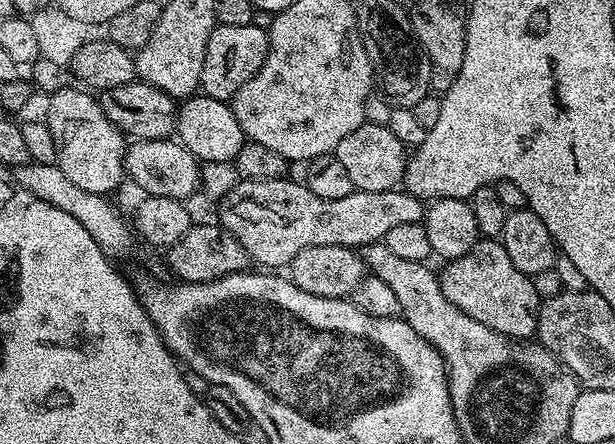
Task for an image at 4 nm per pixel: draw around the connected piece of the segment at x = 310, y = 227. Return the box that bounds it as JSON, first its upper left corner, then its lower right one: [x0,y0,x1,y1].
[216,178,424,270]

